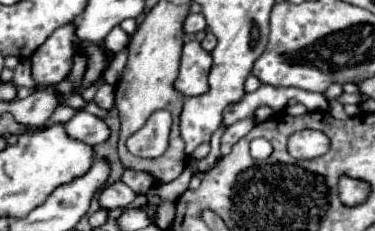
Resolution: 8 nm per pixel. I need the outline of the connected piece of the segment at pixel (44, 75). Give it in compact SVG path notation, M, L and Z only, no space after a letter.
M69 23L55 29L49 39L31 55L33 81L37 85L59 83L69 73L73 59L73 43L77 43L75 25Z

